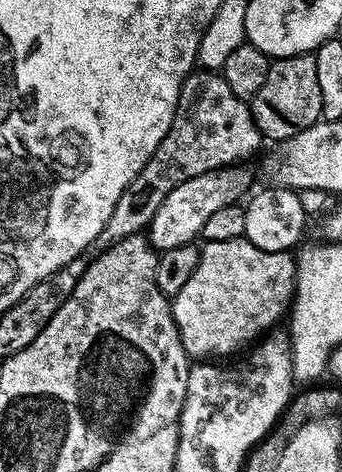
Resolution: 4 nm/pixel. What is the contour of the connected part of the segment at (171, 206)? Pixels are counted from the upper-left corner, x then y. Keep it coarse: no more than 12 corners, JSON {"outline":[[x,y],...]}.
{"outline":[[242,163],[169,190],[153,214],[156,252],[196,243],[217,210],[244,199]]}

